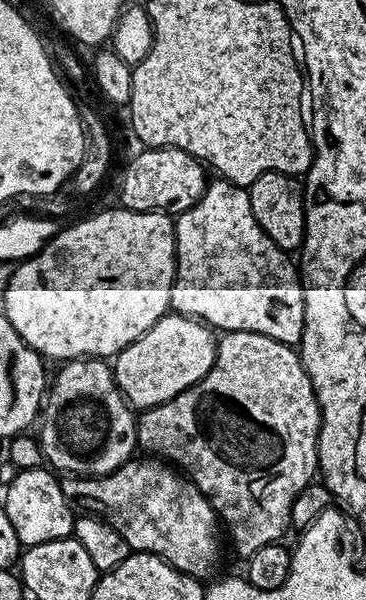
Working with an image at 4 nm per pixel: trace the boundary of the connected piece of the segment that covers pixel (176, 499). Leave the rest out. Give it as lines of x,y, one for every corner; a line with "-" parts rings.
133,457
128,462
123,463
118,469
114,469
114,473
109,475
97,475
95,477
68,477
63,480
64,495
77,508
83,509
85,512
91,513
97,517
103,517
105,520
111,521
114,529
118,529
118,533
122,533
122,537
126,537
126,545
130,545
133,552
143,553
146,555
156,555
160,559
165,559
171,567
178,569
183,575
190,575
194,579
201,581
207,580
212,570
216,567
216,562
220,559
220,539
216,536
216,527
218,528
218,516
216,511
210,505
208,498
202,494
194,484
191,483
179,470
173,469
167,462
157,461
152,457

